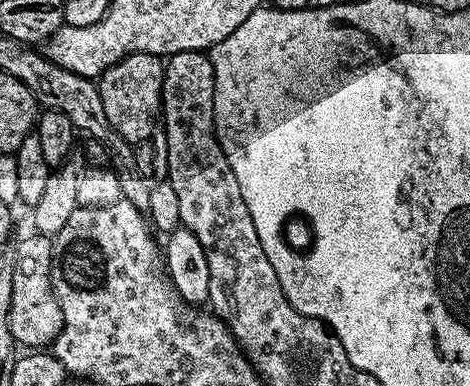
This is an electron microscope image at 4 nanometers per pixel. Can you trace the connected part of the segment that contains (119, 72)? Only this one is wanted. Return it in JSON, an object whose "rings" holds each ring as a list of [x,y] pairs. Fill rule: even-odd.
{"rings":[[[135,52],[126,58],[122,58],[114,66],[110,66],[99,77],[98,85],[102,98],[103,109],[106,110],[106,118],[110,120],[110,126],[122,136],[129,144],[135,146],[144,141],[151,141],[158,128],[158,117],[162,112],[162,82],[164,81],[164,64],[161,57],[151,56]]]}

